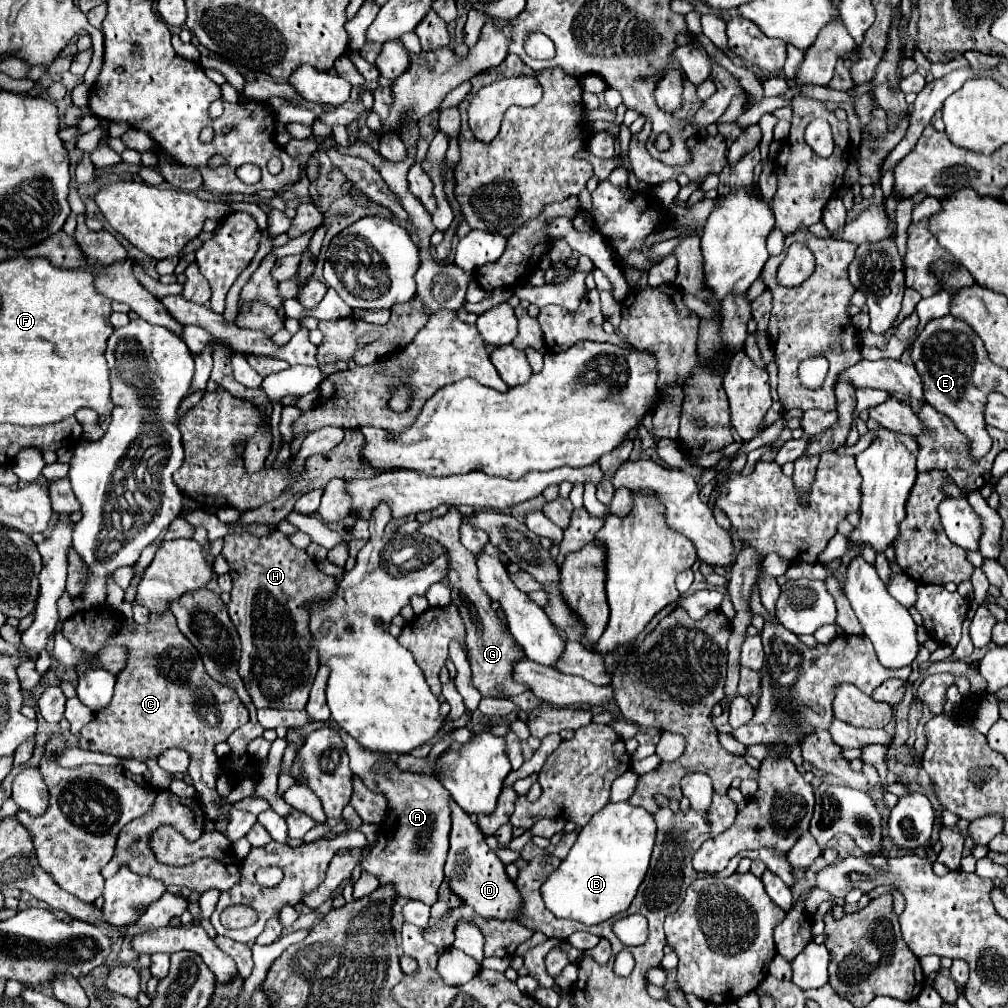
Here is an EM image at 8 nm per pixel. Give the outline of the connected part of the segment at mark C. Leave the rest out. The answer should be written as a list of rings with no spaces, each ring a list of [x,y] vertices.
[[[103,604],[99,608],[81,610],[67,618],[63,622],[63,634],[65,638],[83,652],[99,652],[105,646],[123,646],[127,650],[127,664],[117,674],[115,682],[115,694],[111,700],[111,706],[105,712],[95,714],[95,720],[91,720],[87,726],[79,732],[79,748],[91,750],[91,752],[105,752],[121,758],[135,758],[139,762],[147,762],[149,758],[159,758],[159,755],[170,747],[181,748],[190,756],[188,775],[193,780],[193,786],[201,794],[203,812],[209,820],[219,820],[221,808],[220,795],[216,790],[218,778],[219,758],[215,754],[215,744],[225,742],[239,726],[243,726],[249,720],[247,708],[241,704],[239,696],[221,684],[217,684],[203,668],[203,662],[199,658],[199,652],[195,646],[179,632],[175,616],[167,610],[163,616],[151,616],[147,624],[129,624],[123,620],[115,608]]]

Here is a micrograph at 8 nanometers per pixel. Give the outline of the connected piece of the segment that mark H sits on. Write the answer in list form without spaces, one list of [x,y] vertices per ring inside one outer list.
[[[273,530],[267,536],[253,536],[249,532],[243,534],[229,534],[223,540],[223,558],[229,564],[229,574],[233,578],[233,590],[231,590],[231,602],[227,608],[231,610],[231,620],[241,636],[241,664],[239,672],[243,676],[245,688],[257,708],[285,708],[285,710],[303,710],[309,698],[311,684],[315,680],[319,662],[317,662],[317,650],[311,646],[309,636],[309,614],[303,608],[309,600],[323,600],[331,596],[331,592],[337,588],[337,582],[333,576],[323,574],[315,560],[301,548],[293,546],[291,540],[281,534],[279,530]]]

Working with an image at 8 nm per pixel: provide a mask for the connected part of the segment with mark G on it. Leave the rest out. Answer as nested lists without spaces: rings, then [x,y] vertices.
[[[453,506],[453,508],[449,508],[449,512],[445,516],[433,518],[431,522],[423,524],[419,528],[419,534],[437,540],[439,544],[443,544],[443,548],[447,548],[447,552],[451,552],[451,568],[447,570],[445,580],[447,580],[447,586],[451,590],[451,604],[455,604],[459,608],[459,614],[463,616],[463,624],[465,624],[465,632],[467,632],[465,634],[467,660],[471,664],[471,682],[485,698],[521,694],[527,688],[523,684],[513,682],[511,670],[513,670],[513,664],[519,658],[523,658],[525,654],[519,648],[515,648],[515,644],[511,642],[511,638],[503,630],[501,620],[491,610],[491,600],[481,590],[479,582],[477,582],[477,564],[475,564],[477,558],[471,552],[467,552],[463,548],[463,544],[459,542],[459,526],[461,526],[461,514]]]

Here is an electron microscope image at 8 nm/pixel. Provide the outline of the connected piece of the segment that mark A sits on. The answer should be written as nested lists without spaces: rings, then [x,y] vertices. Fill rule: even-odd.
[[[341,730],[341,736],[347,744],[347,754],[351,758],[351,770],[353,774],[357,774],[363,784],[367,784],[367,788],[371,788],[373,792],[381,792],[383,796],[387,796],[387,816],[383,820],[383,824],[379,826],[379,838],[377,842],[367,850],[367,854],[357,854],[357,852],[343,852],[343,854],[335,854],[329,868],[327,868],[327,878],[323,880],[323,884],[307,894],[303,898],[303,904],[311,906],[313,910],[319,908],[325,900],[331,898],[333,890],[343,882],[349,880],[355,866],[361,868],[361,872],[373,874],[379,884],[393,884],[395,894],[397,896],[405,896],[411,900],[419,900],[427,906],[435,904],[437,900],[437,890],[441,886],[441,882],[445,880],[445,872],[443,872],[443,864],[445,864],[445,856],[447,856],[447,848],[449,848],[449,830],[451,830],[451,810],[449,810],[449,792],[443,788],[443,784],[439,784],[439,780],[435,780],[435,776],[425,776],[425,774],[411,774],[411,772],[401,772],[397,766],[387,766],[379,772],[373,772],[373,764],[381,758],[381,752],[369,752],[365,748],[361,748],[347,732]]]

